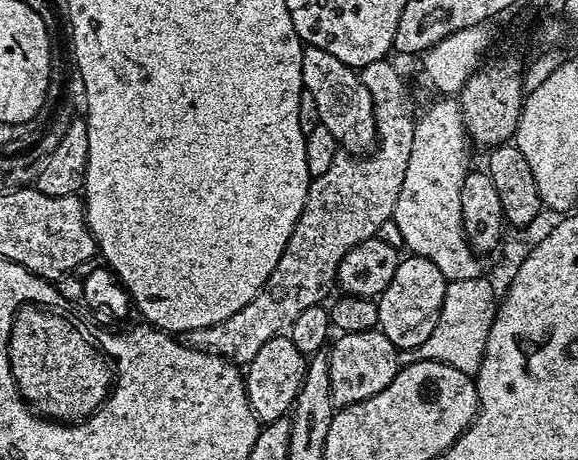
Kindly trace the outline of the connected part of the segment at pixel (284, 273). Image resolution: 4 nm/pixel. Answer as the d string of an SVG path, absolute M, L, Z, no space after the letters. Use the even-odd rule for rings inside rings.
M386 59L367 63L367 67L360 70L363 87L367 87L367 91L371 93L371 103L375 107L375 148L368 155L338 152L335 163L331 163L331 167L327 167L323 175L310 180L305 206L295 223L295 231L291 231L291 239L287 239L287 247L279 263L275 263L275 271L271 271L267 283L263 283L259 295L255 295L255 299L251 299L251 303L247 303L243 311L235 311L231 319L223 319L223 323L215 323L211 327L203 327L184 334L184 344L204 353L217 353L238 367L248 366L249 361L255 359L255 354L263 348L263 343L267 343L267 339L282 336L291 327L291 323L299 319L299 314L307 311L307 307L315 307L326 300L324 297L328 295L329 288L334 288L337 268L343 257L364 240L378 236L383 223L391 220L411 154L415 122L415 112L413 113L413 105L409 102L409 93L405 90L405 81L391 62L392 60Z

